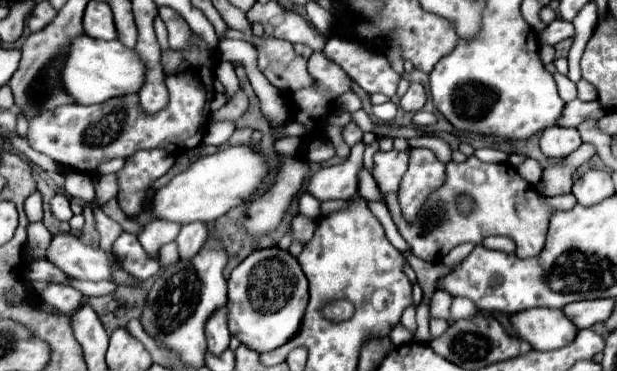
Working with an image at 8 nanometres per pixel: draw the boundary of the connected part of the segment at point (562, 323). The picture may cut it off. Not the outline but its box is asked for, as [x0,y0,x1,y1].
[511,309,577,351]

